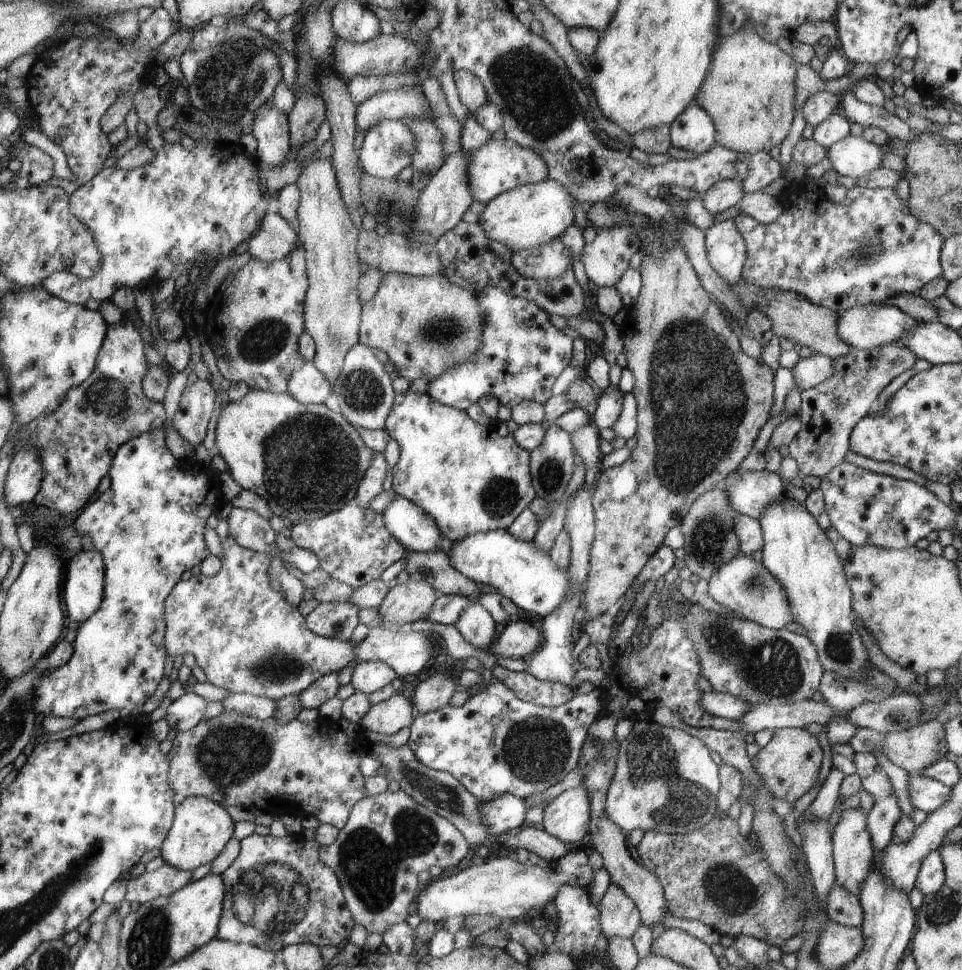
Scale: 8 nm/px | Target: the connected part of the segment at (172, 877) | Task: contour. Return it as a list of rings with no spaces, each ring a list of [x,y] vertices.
[[[165,863],[160,869],[145,872],[137,879],[129,879],[125,899],[144,904],[151,900],[167,897],[190,883],[192,873]]]

